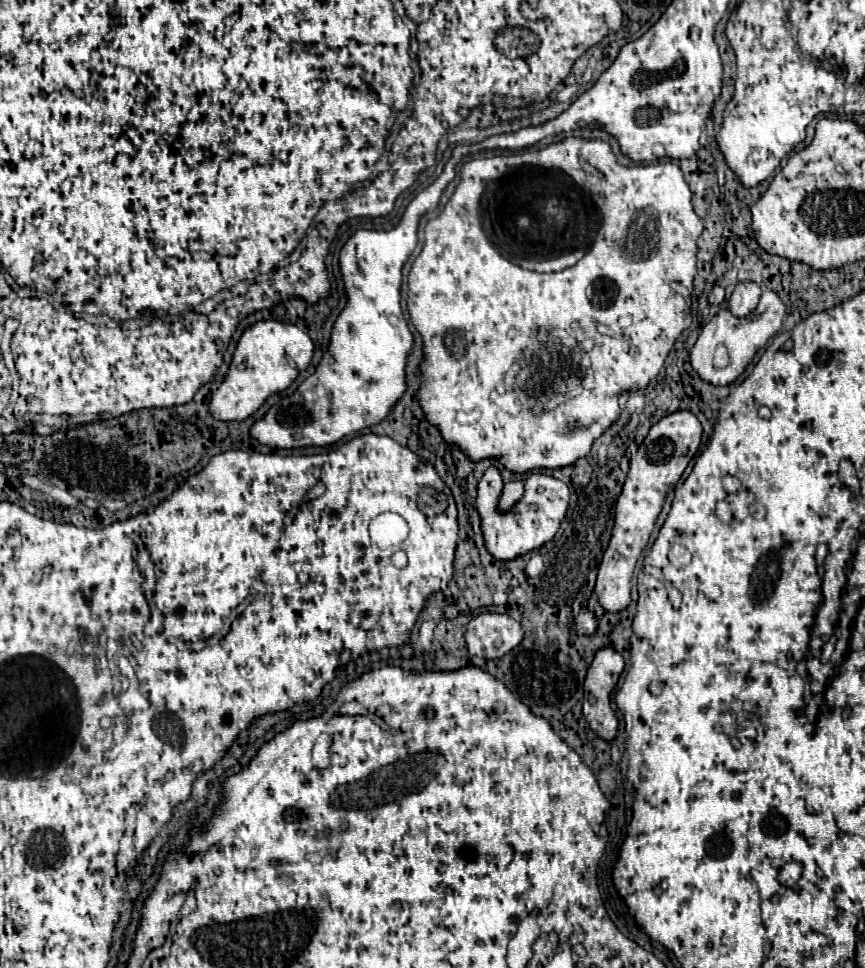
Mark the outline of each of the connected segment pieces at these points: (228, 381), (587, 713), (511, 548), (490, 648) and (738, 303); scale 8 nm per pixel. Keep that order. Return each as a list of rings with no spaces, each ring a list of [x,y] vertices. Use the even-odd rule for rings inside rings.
[[[274,319],[256,321],[238,339],[228,373],[212,393],[208,411],[212,411],[212,417],[220,421],[244,421],[262,407],[268,395],[284,391],[298,377],[298,373],[310,365],[312,353],[312,339],[296,325]]]
[[[604,647],[596,651],[584,681],[584,719],[588,721],[590,729],[606,741],[612,741],[618,731],[618,717],[612,711],[610,693],[616,687],[622,671],[622,655],[612,647]]]
[[[490,467],[484,473],[482,481],[478,483],[476,507],[478,507],[480,519],[482,519],[480,527],[482,527],[484,545],[486,545],[488,553],[498,561],[512,561],[524,553],[530,553],[530,551],[542,547],[556,535],[556,531],[568,511],[570,491],[568,491],[566,483],[562,483],[560,479],[554,479],[550,475],[528,475],[528,479],[524,481],[522,499],[510,511],[500,511],[498,499],[500,499],[502,488],[501,474],[498,473],[496,467]]]
[[[482,613],[466,627],[466,647],[470,655],[500,659],[522,641],[522,627],[508,615]]]
[[[738,283],[734,293],[730,295],[730,301],[728,301],[730,313],[740,319],[750,315],[758,305],[760,293],[762,293],[762,289],[756,283]]]

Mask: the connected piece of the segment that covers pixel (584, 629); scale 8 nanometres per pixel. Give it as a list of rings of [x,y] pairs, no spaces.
[[[582,609],[580,611],[580,615],[578,615],[578,619],[576,619],[576,631],[578,633],[594,633],[596,631],[596,627],[598,627],[598,619],[596,619],[596,615],[594,613],[590,613],[588,609]]]

